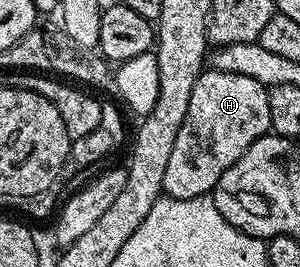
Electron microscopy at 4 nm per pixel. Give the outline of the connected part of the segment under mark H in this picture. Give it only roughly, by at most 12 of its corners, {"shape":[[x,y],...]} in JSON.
{"shape":[[206,68],[163,190],[212,194],[271,129],[269,89]]}

